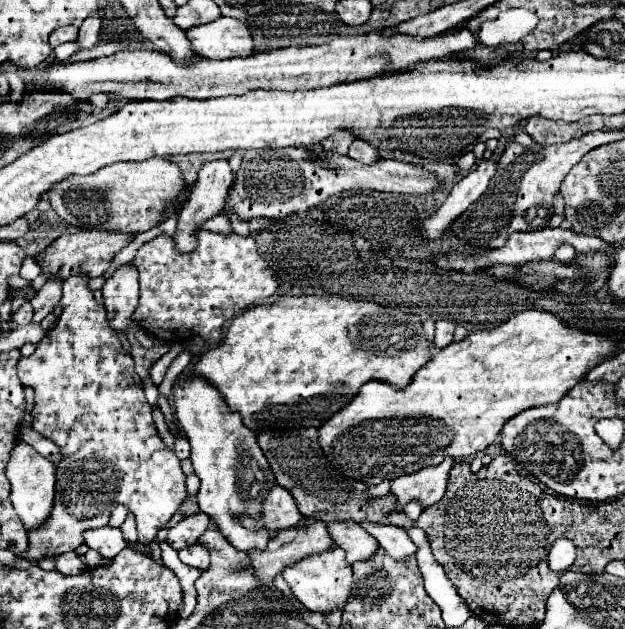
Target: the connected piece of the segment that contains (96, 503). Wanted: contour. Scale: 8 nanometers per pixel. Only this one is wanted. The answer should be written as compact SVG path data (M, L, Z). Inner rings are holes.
M72 275L64 281L64 293L60 299L62 315L56 321L56 327L42 337L30 357L20 357L18 361L20 383L30 385L36 391L32 429L42 437L52 439L60 447L80 447L76 453L66 455L58 465L56 499L48 523L28 533L28 551L22 557L32 561L40 561L44 557L60 555L80 547L84 543L84 531L108 525L116 503L126 505L134 513L138 540L148 545L156 539L158 529L162 529L172 519L186 497L180 459L158 435L152 421L152 407L144 397L144 389L140 385L142 381L134 371L134 359L124 351L120 339L108 327L104 305L96 303L88 281L88 275Z

